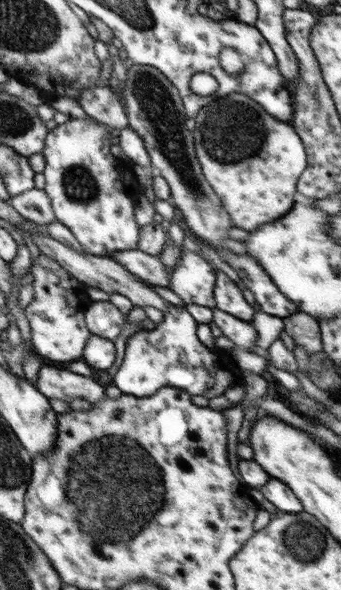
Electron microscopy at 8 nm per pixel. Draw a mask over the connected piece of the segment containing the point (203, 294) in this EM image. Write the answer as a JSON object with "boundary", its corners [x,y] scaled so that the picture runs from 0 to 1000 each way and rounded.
{"boundary":[[[534,420],[540,431],[522,439],[499,466],[496,490],[537,507],[540,514],[572,514],[628,524],[630,454],[584,431]]]}

